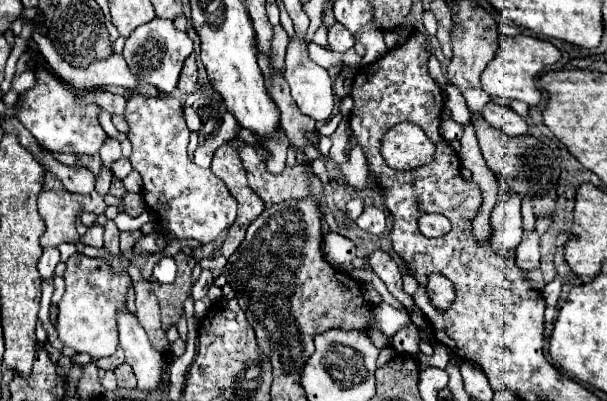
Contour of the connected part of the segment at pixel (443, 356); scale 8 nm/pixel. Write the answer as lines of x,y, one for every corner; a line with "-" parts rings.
435,343
433,345
434,353
432,356
426,356
419,352
415,355
418,363
420,362
420,370
427,368
428,366
436,366
437,368
442,368
446,370
446,367
449,362
449,349
441,343

